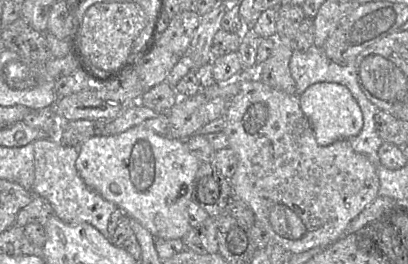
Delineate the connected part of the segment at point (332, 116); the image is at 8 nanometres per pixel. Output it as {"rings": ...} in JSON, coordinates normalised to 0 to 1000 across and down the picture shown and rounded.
{"rings":[[[782,311],[733,364],[735,409],[760,462],[782,553],[875,515],[892,470],[887,420],[850,330],[826,314]]]}

